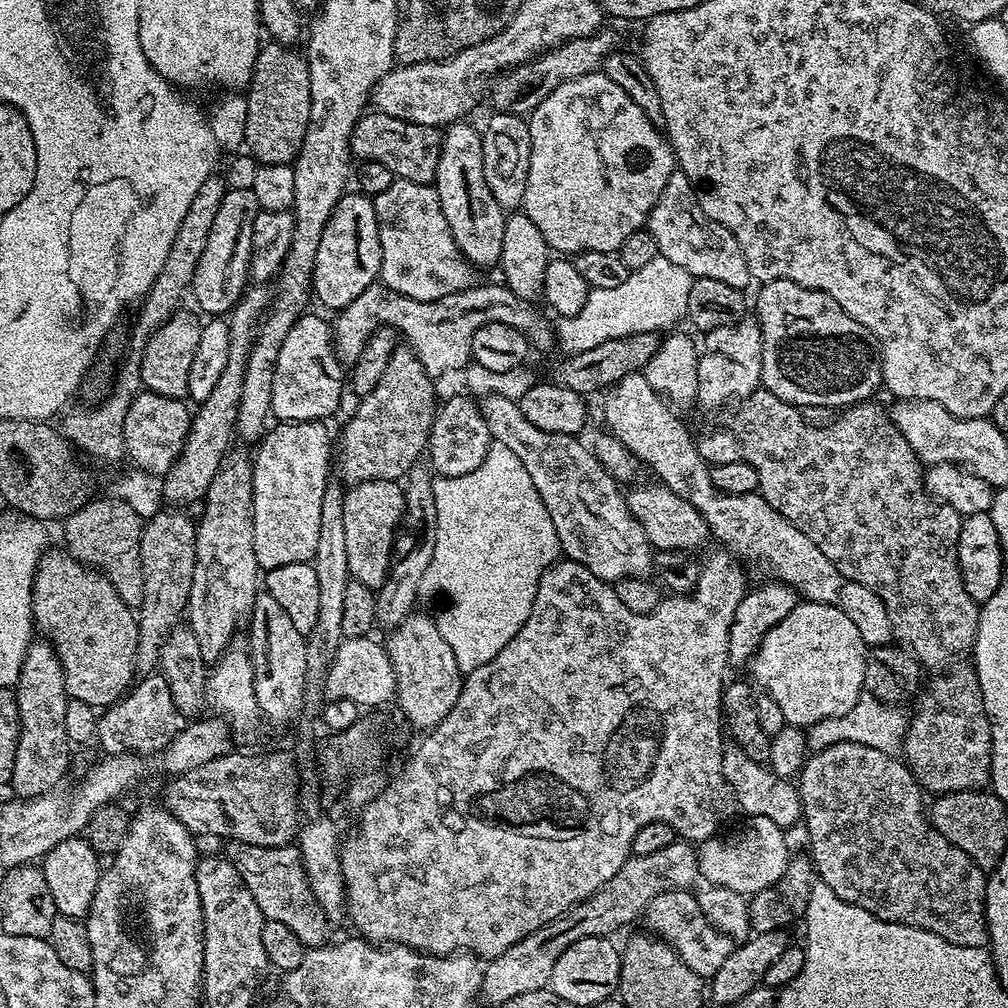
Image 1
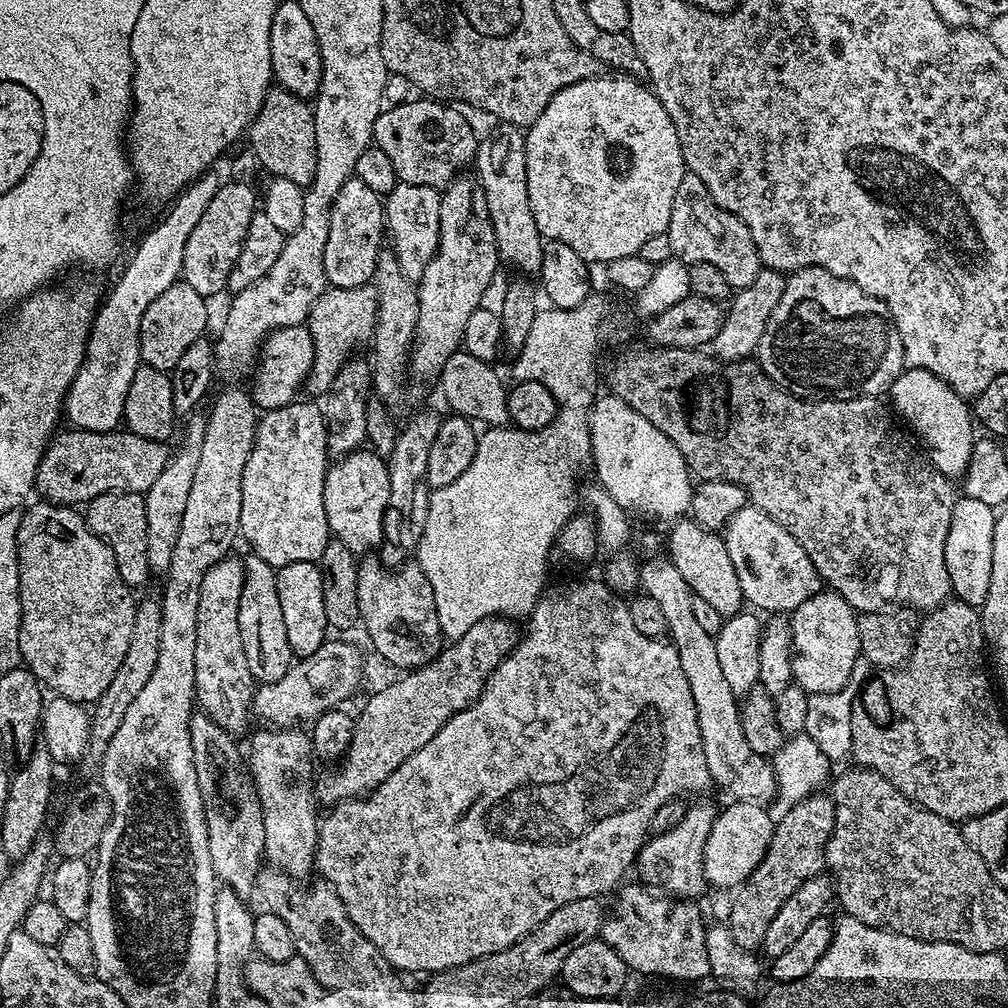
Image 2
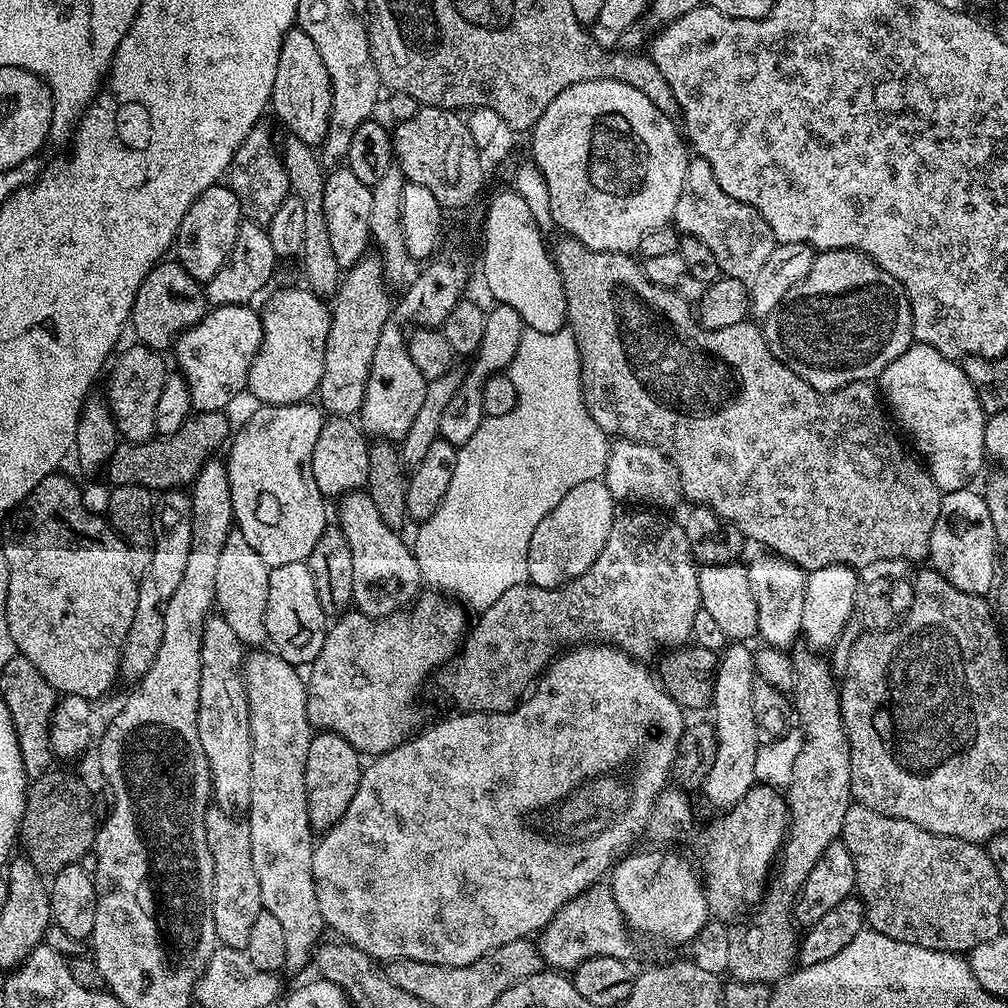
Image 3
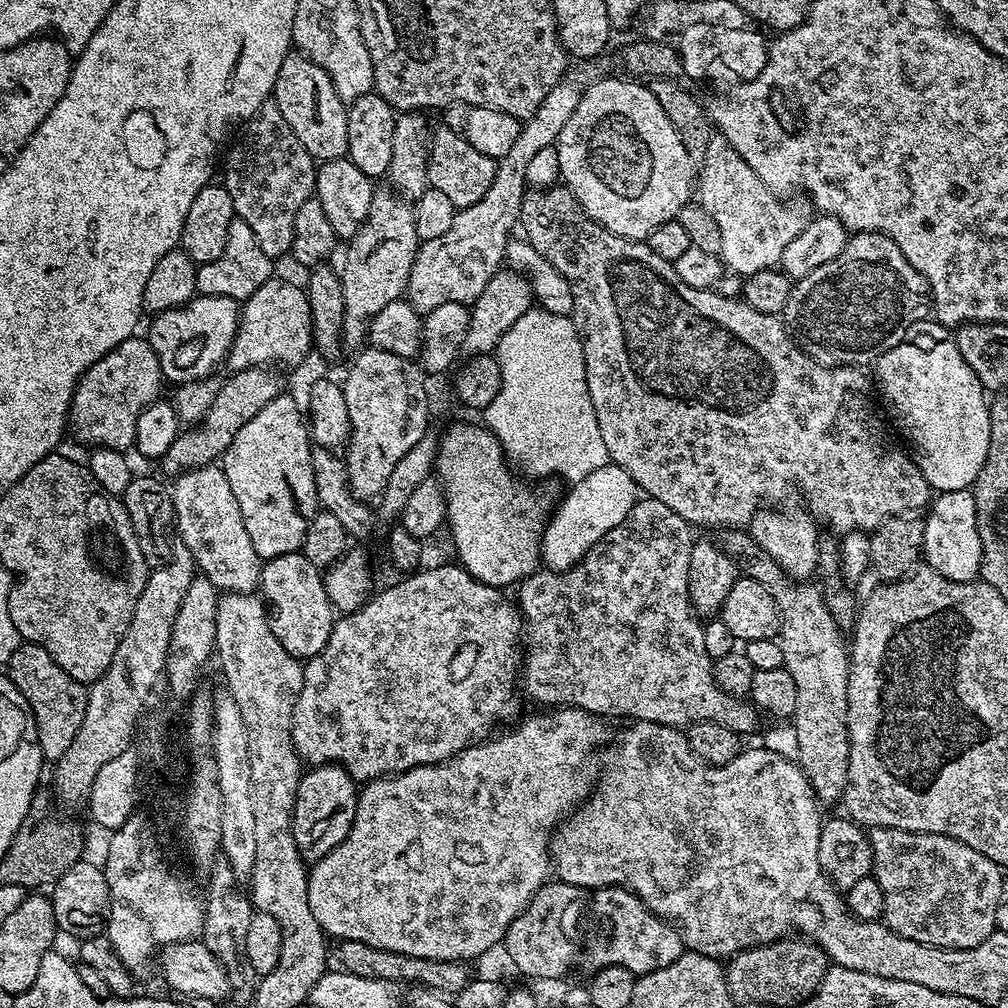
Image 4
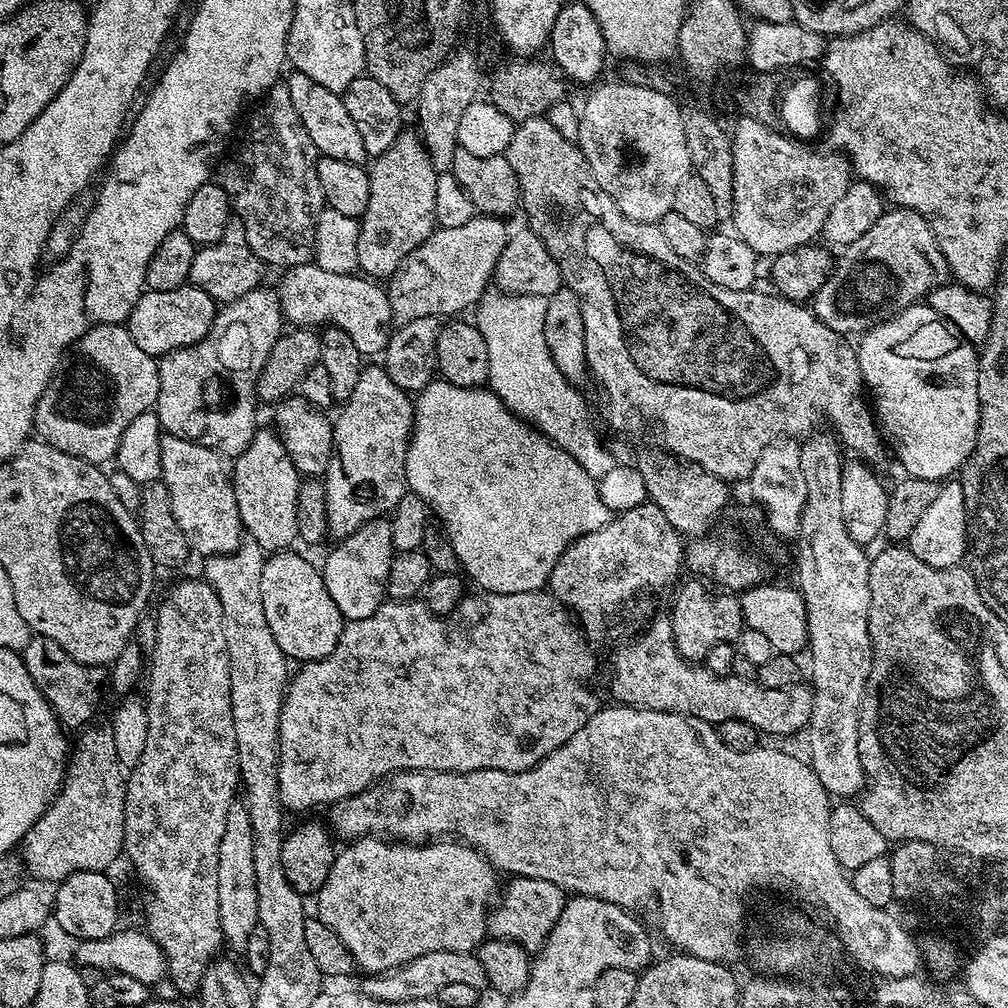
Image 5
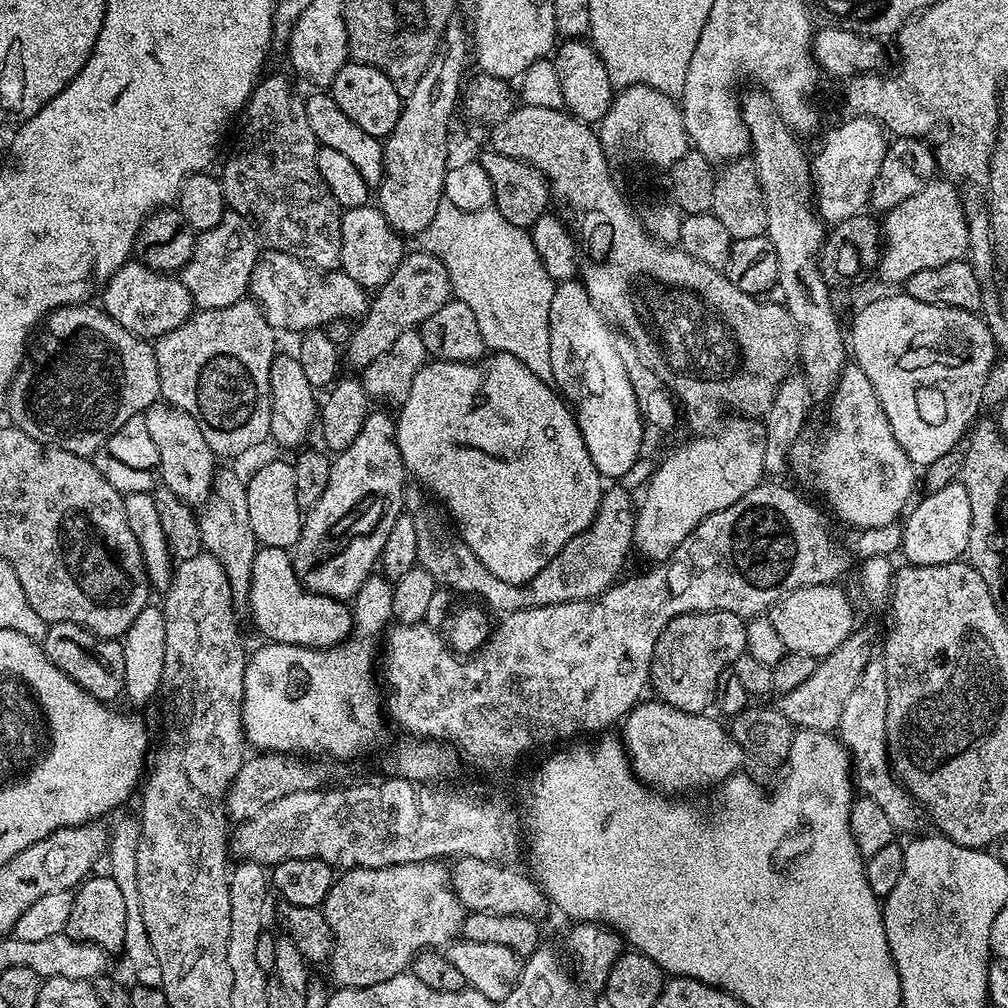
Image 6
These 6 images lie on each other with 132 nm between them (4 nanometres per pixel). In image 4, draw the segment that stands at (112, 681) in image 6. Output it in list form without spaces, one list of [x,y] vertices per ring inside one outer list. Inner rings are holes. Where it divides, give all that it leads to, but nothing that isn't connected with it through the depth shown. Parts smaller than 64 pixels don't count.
[[[21,642],[18,650],[10,654],[6,665],[6,675],[18,686],[22,698],[30,706],[34,714],[34,722],[38,730],[38,742],[45,761],[54,762],[66,754],[70,742],[74,742],[74,734],[78,734],[78,726],[82,726],[82,717],[86,714],[88,688],[80,684],[40,644]]]

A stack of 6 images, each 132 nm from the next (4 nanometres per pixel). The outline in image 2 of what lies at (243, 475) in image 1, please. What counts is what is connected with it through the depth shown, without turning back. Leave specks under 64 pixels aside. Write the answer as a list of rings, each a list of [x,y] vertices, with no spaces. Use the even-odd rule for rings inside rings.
[[[229,554],[206,570],[202,578],[202,590],[198,594],[198,638],[194,641],[194,678],[196,679],[196,704],[199,711],[231,734],[238,734],[250,721],[254,681],[250,665],[246,662],[246,650],[242,650],[242,630],[238,630],[238,602],[242,602],[244,585],[244,561]]]

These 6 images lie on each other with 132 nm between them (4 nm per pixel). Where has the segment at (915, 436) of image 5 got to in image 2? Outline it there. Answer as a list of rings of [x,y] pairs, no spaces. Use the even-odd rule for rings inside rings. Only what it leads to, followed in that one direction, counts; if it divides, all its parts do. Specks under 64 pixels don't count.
[[[905,367],[898,379],[893,382],[891,396],[890,404],[895,415],[924,439],[923,447],[927,449],[926,455],[932,465],[943,476],[963,477],[965,470],[970,466],[970,454],[974,443],[974,416],[970,411],[969,401],[959,396],[949,384],[942,382],[942,378],[921,368],[910,367]]]

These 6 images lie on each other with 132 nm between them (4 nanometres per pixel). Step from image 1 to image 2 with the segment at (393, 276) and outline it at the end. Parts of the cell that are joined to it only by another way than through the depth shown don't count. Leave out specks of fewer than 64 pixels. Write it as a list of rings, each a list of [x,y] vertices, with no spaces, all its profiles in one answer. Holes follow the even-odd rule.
[[[397,183],[395,190],[384,200],[384,222],[390,251],[398,258],[402,274],[414,282],[419,282],[438,250],[440,197],[441,193],[430,186]]]

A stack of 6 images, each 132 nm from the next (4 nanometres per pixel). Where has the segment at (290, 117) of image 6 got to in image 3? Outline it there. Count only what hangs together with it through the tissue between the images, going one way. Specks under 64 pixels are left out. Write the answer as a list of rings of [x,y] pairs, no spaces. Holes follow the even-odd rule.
[[[257,126],[246,134],[242,146],[234,154],[232,164],[226,173],[226,183],[238,198],[240,210],[245,220],[253,220],[267,226],[278,214],[278,206],[290,195],[286,166],[280,157],[280,148],[272,141],[272,132],[265,126]]]

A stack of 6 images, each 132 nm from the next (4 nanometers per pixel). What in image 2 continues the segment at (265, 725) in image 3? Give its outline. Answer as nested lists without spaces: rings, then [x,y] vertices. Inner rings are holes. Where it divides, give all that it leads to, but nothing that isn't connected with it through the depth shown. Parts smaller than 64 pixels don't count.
[[[300,726],[291,728],[269,727],[264,731],[268,732],[260,732],[253,738],[252,753],[249,756],[247,753],[246,756],[246,768],[252,777],[252,784],[256,787],[256,793],[262,806],[262,826],[266,826],[264,854],[271,867],[280,869],[281,872],[285,872],[297,882],[304,882],[307,881],[307,876],[314,872],[318,835],[318,815],[316,816],[318,801],[311,782],[314,776],[314,771],[312,772],[314,760],[312,738]]]

